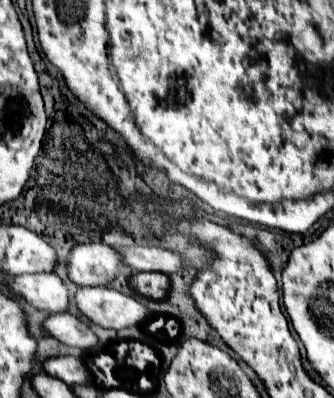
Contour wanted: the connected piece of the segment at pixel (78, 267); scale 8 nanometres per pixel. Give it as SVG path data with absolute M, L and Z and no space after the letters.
M104 243L76 245L68 261L68 275L74 283L86 287L108 285L122 267L122 257L116 249Z

